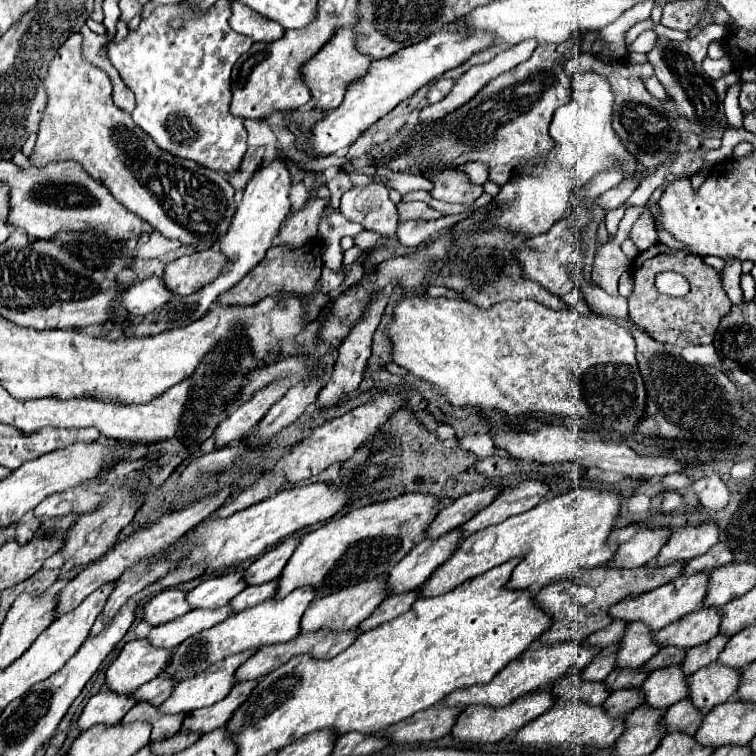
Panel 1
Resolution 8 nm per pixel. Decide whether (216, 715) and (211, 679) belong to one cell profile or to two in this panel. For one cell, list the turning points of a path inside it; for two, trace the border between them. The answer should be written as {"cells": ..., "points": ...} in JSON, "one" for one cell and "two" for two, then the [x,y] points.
{"cells":"two","points":[[187,714],[196,709],[209,707],[214,703],[218,703],[218,701],[222,701],[239,682]]}

